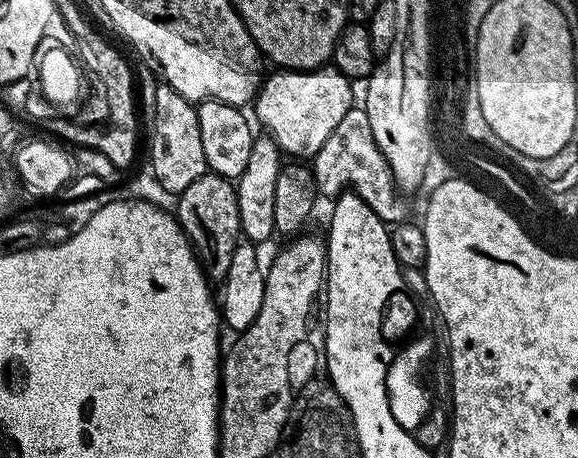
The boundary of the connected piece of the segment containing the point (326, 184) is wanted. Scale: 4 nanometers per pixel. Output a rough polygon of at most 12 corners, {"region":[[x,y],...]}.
{"region":[[366,108],[311,159],[316,190],[350,189],[384,223],[408,218]]}

